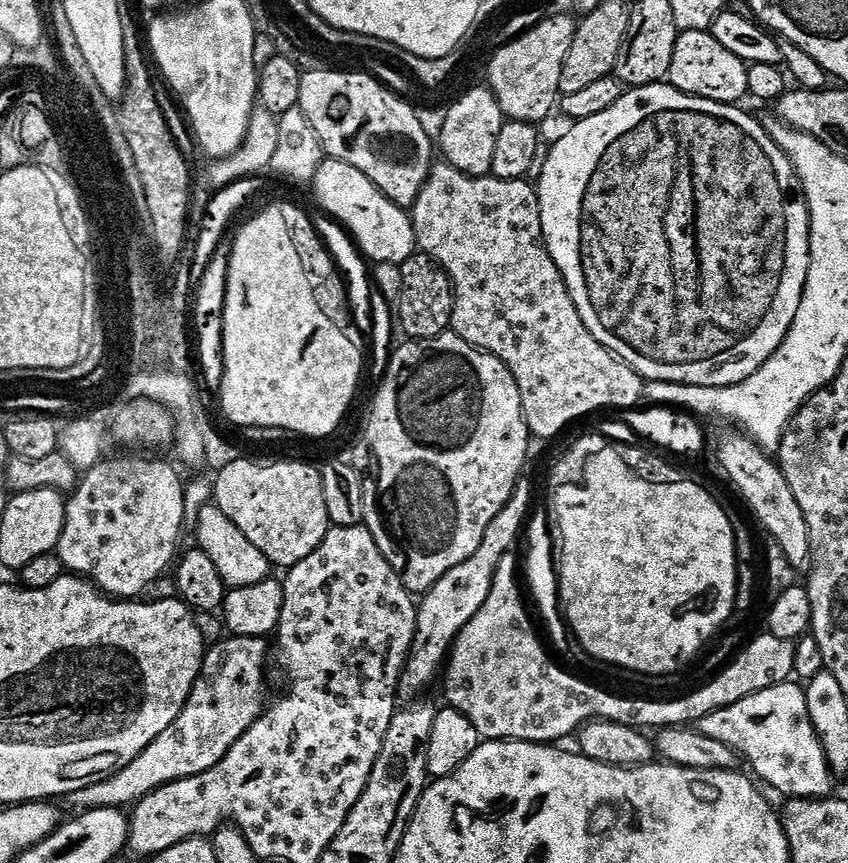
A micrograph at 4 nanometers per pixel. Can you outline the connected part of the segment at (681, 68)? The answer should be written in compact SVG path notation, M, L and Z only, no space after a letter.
M711 31L680 32L674 46L674 58L670 58L667 83L688 96L697 96L698 98L713 100L719 104L736 106L741 103L740 99L745 99L748 96L748 65L734 54L730 54L730 50L726 50L726 46L722 46L722 42L718 42L718 38L714 38Z

